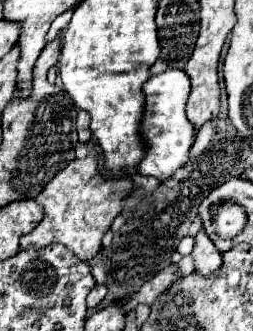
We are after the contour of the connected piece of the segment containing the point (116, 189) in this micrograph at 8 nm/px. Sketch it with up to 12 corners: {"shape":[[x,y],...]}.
{"shape":[[97,151],[35,197],[21,249],[61,243],[93,259],[133,183],[105,179]]}

